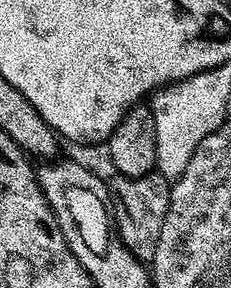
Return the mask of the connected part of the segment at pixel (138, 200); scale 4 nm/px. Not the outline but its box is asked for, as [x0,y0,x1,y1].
[108,172,172,260]

